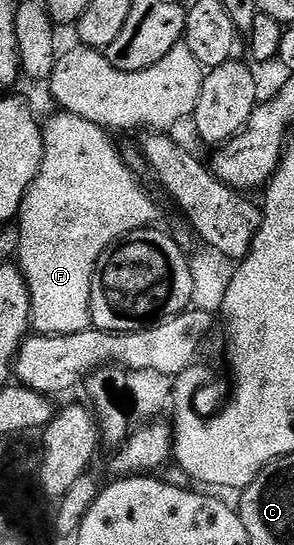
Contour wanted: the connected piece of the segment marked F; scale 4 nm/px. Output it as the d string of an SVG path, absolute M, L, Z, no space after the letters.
M62 110L56 111L56 116L51 116L42 125L43 130L43 157L41 158L41 170L37 178L29 186L25 198L19 207L17 225L20 232L20 246L17 253L17 267L23 273L27 288L31 292L31 327L32 333L41 336L68 336L78 332L88 331L92 327L91 322L91 283L95 277L95 263L101 258L101 254L115 240L119 240L126 232L136 232L142 228L149 228L158 225L159 208L155 200L147 196L145 189L139 185L136 173L123 161L122 153L111 141L112 133L106 128L97 126L93 122L85 122L85 118L77 118L73 114Z

